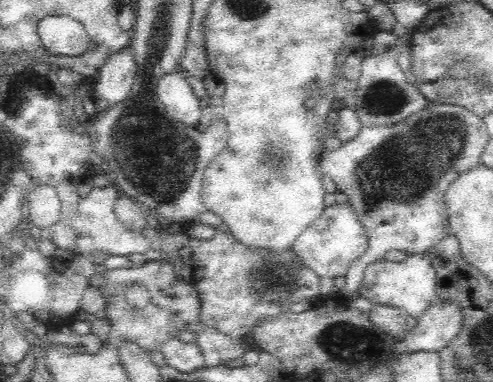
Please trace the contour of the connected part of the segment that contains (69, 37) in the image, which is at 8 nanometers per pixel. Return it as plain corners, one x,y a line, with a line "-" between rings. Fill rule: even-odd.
44,16
38,22
38,36
50,56
80,56
90,48
84,24
72,16

